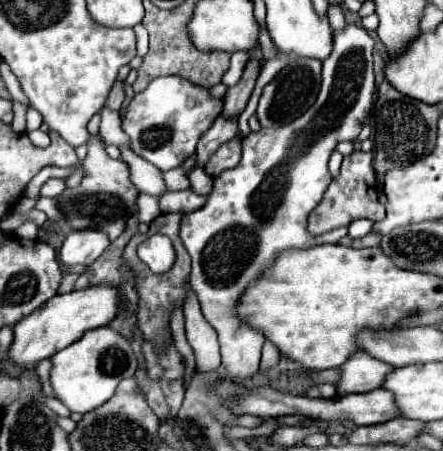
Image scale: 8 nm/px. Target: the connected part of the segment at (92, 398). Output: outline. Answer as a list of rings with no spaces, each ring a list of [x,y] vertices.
[[[105,326],[97,330],[89,330],[73,342],[71,346],[63,348],[53,356],[53,370],[51,370],[51,384],[57,398],[71,410],[79,414],[87,414],[107,402],[113,394],[117,384],[123,378],[133,376],[137,370],[135,352],[125,336],[117,330]]]

